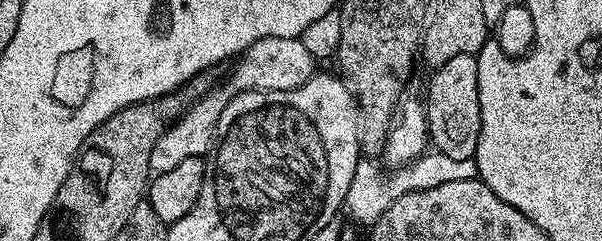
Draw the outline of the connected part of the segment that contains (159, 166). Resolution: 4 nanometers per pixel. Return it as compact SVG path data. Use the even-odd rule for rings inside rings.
M302 37L257 40L243 51L235 64L235 71L220 86L213 87L200 102L193 103L172 126L170 123L164 129L157 144L153 144L153 156L149 156L149 164L155 174L177 168L181 160L206 155L206 150L208 153L212 149L215 129L221 120L225 104L229 104L229 100L233 100L233 96L237 96L242 90L296 90L317 70L317 59L311 55L309 48L305 48Z

